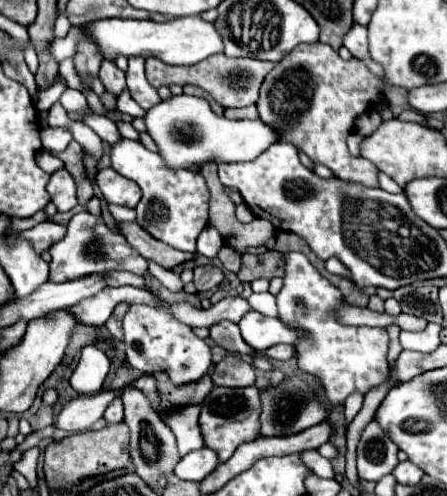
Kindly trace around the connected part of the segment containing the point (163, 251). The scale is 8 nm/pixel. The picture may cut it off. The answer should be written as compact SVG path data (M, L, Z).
M123 222L123 224L121 224L121 232L125 234L127 242L129 242L145 260L151 260L151 262L163 266L165 270L173 270L177 264L183 264L183 262L195 258L195 254L187 254L187 252L173 250L173 248L167 246L165 242L155 240L155 238L149 236L145 230L141 230L141 226L137 226L137 222Z

